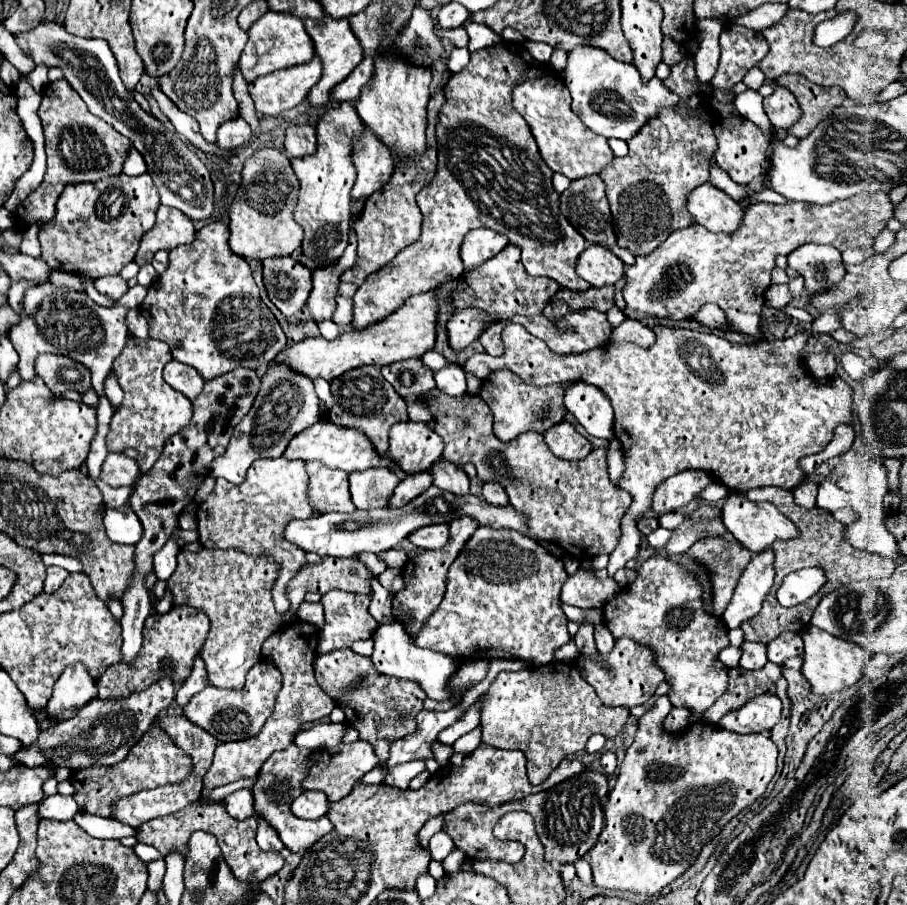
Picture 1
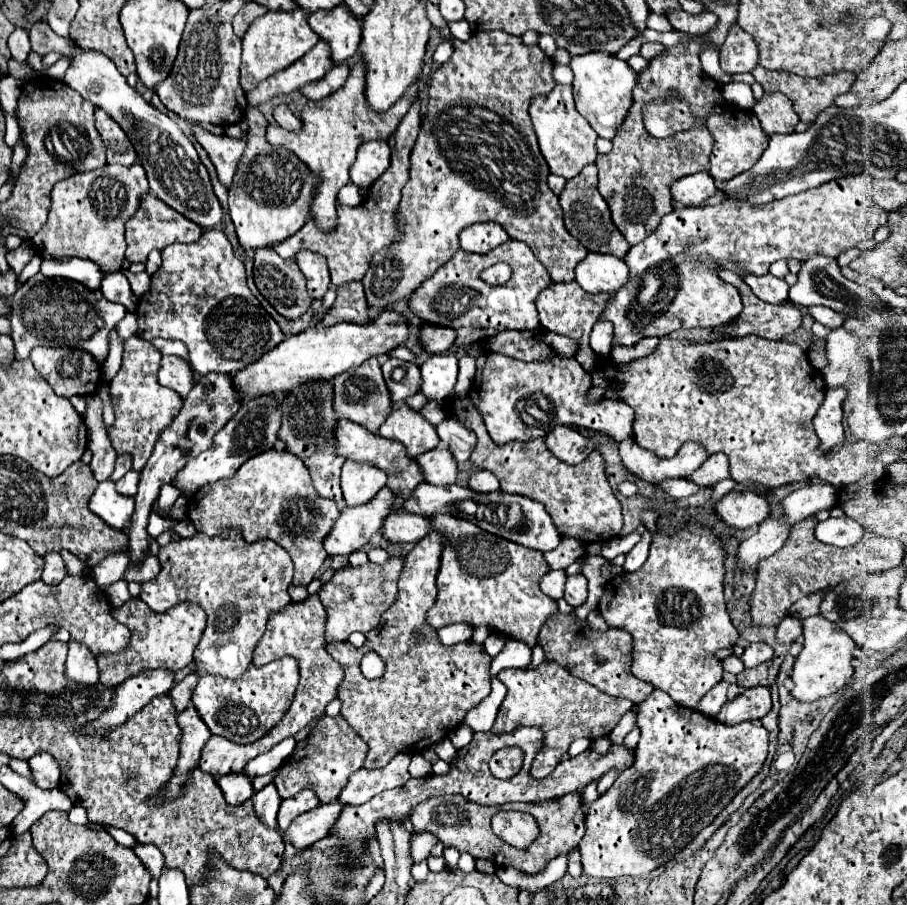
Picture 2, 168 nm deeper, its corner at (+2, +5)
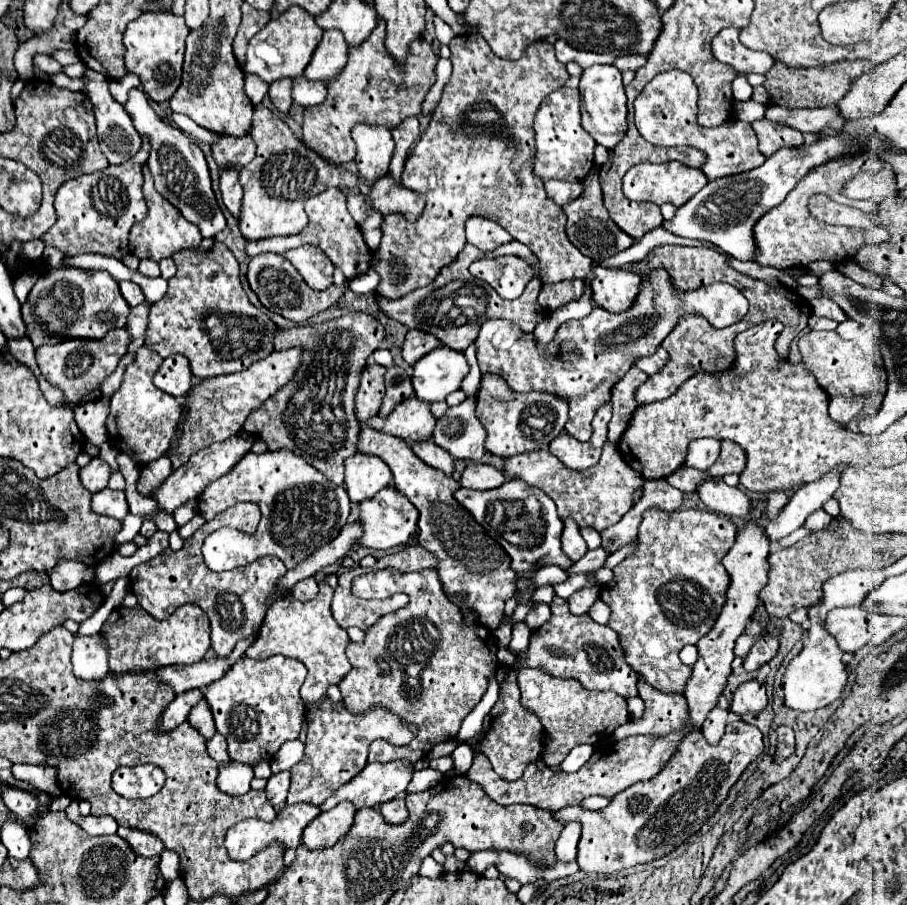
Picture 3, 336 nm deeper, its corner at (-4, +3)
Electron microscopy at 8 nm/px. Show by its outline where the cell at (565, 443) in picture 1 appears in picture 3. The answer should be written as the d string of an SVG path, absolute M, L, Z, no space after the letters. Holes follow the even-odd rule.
M608 401L604 405L604 423L596 423L594 435L588 443L578 443L578 439L570 437L568 433L562 433L550 443L550 451L570 469L582 471L582 469L592 467L600 459L600 451L604 443L608 441L606 435L608 435L610 417L612 417L612 405Z

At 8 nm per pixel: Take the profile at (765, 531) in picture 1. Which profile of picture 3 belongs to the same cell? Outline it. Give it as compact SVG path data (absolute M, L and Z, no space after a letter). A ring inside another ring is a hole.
M706 479L702 485L698 485L698 495L714 513L720 513L724 517L750 519L750 497L738 487L728 487L722 479Z

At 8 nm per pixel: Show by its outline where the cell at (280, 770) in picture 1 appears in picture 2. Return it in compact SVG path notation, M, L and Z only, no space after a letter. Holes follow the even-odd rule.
M340 803L321 804L300 815L298 821L292 821L286 835L292 839L296 849L312 847L316 841L324 839L330 833L340 813L342 813Z

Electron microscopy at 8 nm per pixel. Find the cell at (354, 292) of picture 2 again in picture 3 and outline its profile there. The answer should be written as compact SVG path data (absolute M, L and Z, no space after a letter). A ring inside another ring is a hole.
M350 311L338 319L320 325L302 325L278 329L274 349L304 347L304 359L290 385L270 397L260 409L250 413L244 429L266 441L270 451L290 449L306 463L326 475L328 481L344 485L344 461L356 453L360 425L354 417L354 393L360 373L368 357L382 345L384 327L366 311ZM334 409L344 411L344 421L334 415Z

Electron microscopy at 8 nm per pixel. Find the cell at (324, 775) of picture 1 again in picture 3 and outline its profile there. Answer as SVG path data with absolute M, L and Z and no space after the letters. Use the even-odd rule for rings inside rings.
M330 699L314 705L308 715L308 739L304 757L290 769L290 791L288 805L292 803L314 803L322 805L338 787L346 785L356 773L360 773L368 761L368 749L372 741L386 739L394 745L406 745L412 741L416 727L406 725L398 715L376 705L372 711L362 715L352 715L344 705L336 705Z

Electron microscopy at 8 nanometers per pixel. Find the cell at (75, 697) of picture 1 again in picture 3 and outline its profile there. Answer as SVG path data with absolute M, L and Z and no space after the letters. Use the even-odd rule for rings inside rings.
M102 635L76 637L72 649L72 667L78 679L102 679L108 675L108 653Z

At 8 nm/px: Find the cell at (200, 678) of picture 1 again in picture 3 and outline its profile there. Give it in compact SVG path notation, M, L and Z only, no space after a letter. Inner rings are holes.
M192 689L192 691L186 691L186 693L176 695L176 699L164 709L160 727L166 729L166 731L170 731L170 729L178 727L180 723L184 723L184 721L188 719L190 709L192 709L202 697L204 697L204 695L202 695L200 689Z

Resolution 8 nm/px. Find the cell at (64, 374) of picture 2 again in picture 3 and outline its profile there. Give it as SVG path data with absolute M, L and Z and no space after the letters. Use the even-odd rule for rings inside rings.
M114 329L102 339L66 339L58 345L44 345L36 349L36 361L50 385L62 389L66 401L70 405L90 403L102 397L100 385L102 381L116 369L122 355L126 355L126 347L130 343L130 335L126 329Z

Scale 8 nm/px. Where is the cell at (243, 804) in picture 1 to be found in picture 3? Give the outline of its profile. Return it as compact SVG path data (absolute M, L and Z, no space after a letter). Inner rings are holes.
M230 763L218 767L218 789L228 795L246 795L250 791L250 781L254 779L254 773L250 765L246 763Z

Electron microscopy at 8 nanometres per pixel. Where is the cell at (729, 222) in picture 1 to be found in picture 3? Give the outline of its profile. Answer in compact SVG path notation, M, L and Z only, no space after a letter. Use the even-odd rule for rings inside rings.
M668 161L668 163L640 163L634 165L626 175L624 175L624 195L632 201L652 201L656 205L662 203L674 203L674 205L684 205L688 203L704 185L708 179L700 169L686 167L678 161Z

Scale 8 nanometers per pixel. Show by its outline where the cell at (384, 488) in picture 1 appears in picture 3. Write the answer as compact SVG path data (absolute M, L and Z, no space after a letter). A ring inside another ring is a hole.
M356 453L346 459L346 491L352 503L362 503L374 497L380 489L392 485L392 473L384 461L374 455Z

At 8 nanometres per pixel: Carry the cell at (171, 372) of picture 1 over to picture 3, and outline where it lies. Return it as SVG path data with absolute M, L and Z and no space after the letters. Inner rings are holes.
M180 355L166 357L158 373L154 375L154 385L164 393L174 395L176 399L184 399L192 387L192 373L186 357Z

